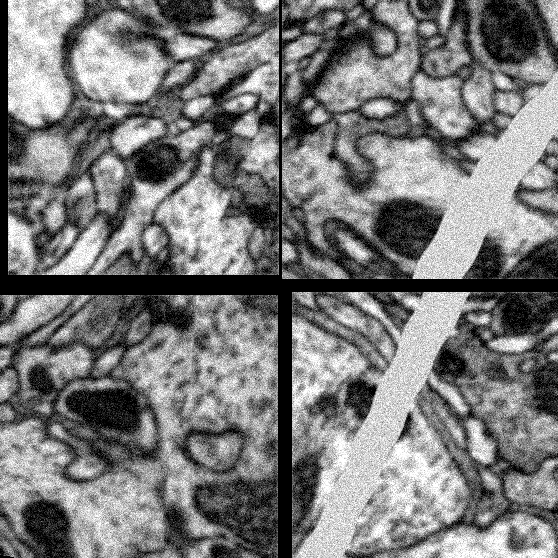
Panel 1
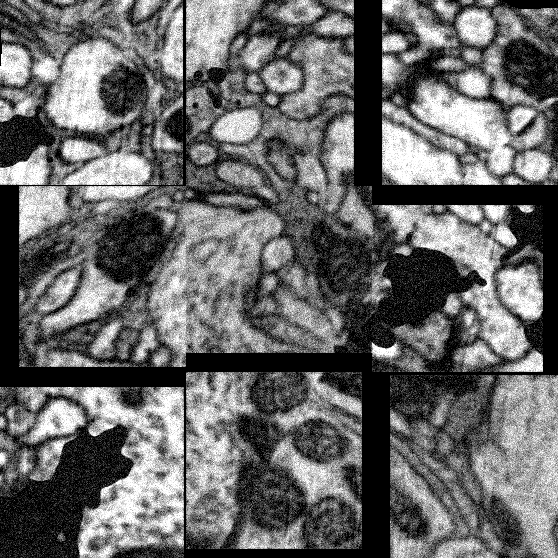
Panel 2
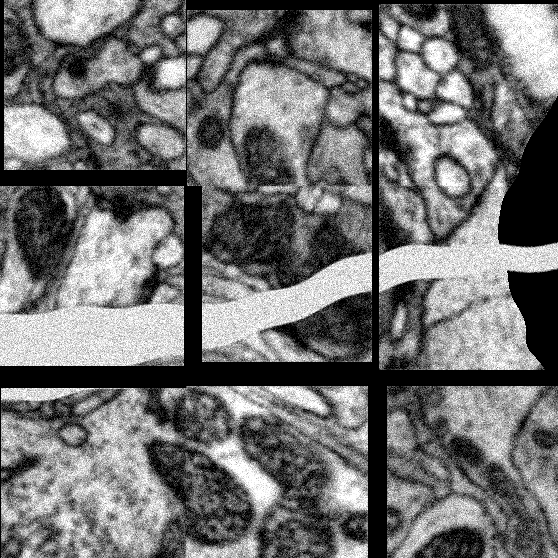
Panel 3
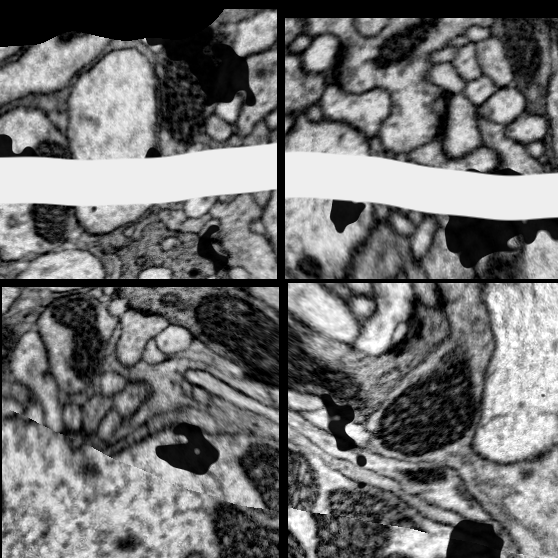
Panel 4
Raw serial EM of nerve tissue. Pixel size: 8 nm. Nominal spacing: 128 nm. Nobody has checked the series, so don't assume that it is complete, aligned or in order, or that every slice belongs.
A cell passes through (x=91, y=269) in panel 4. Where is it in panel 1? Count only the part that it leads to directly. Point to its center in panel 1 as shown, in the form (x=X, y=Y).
(x=119, y=61)

